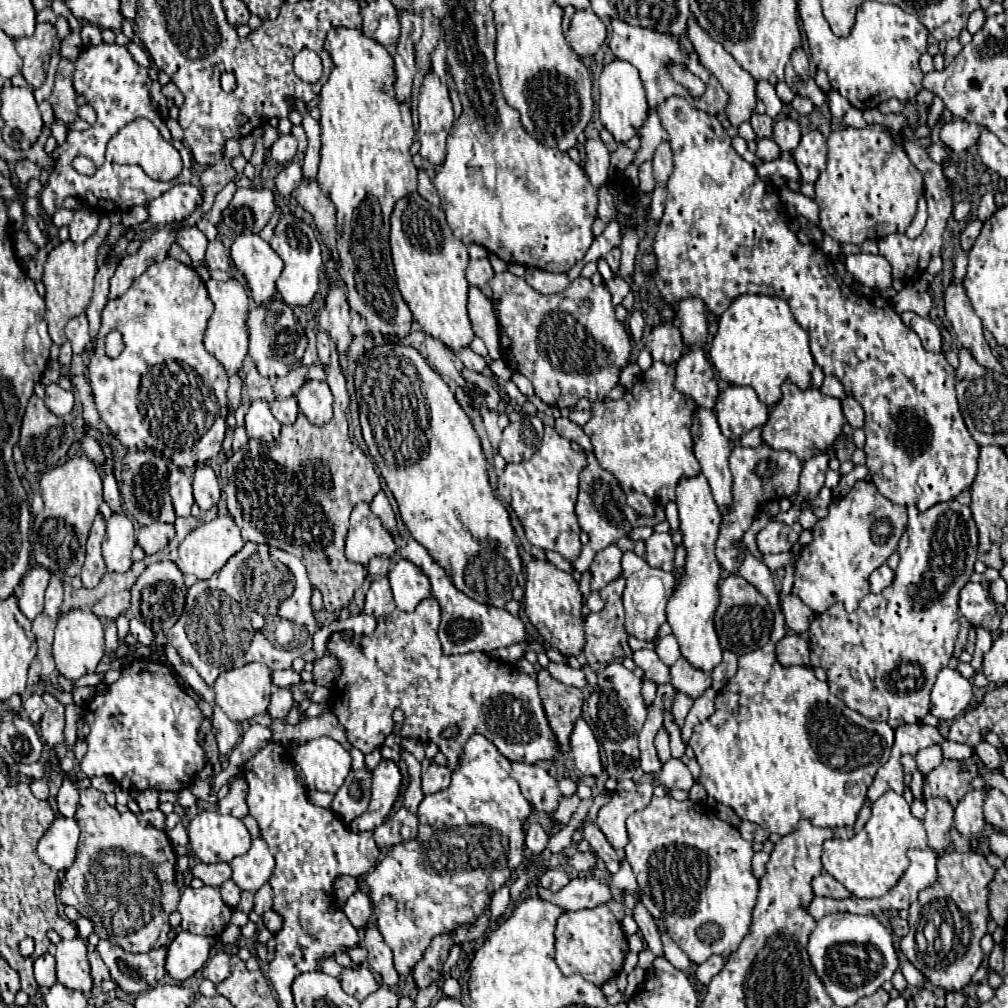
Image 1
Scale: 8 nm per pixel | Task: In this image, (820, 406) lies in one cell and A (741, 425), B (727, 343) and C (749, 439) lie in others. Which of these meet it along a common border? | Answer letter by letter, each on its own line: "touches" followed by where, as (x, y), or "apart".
A: touches (767, 418)
B: touches (781, 390)
C: touches (760, 435)

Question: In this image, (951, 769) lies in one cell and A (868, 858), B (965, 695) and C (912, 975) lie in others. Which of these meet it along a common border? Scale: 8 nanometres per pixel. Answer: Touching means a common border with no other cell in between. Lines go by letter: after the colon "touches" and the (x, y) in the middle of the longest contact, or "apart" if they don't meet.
A: apart
B: apart
C: apart

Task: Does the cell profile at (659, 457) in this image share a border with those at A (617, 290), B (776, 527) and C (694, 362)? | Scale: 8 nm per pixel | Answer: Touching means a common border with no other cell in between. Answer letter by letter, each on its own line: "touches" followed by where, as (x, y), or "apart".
A: apart
B: apart
C: touches (680, 391)

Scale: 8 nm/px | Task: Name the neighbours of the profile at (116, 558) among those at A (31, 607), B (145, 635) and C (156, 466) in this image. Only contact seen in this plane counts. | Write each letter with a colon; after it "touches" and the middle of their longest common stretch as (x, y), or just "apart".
A: apart
B: apart
C: touches (131, 518)

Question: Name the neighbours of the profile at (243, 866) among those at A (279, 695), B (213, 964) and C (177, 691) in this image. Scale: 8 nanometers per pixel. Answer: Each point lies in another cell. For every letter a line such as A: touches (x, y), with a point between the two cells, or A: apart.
A: apart
B: apart
C: apart

